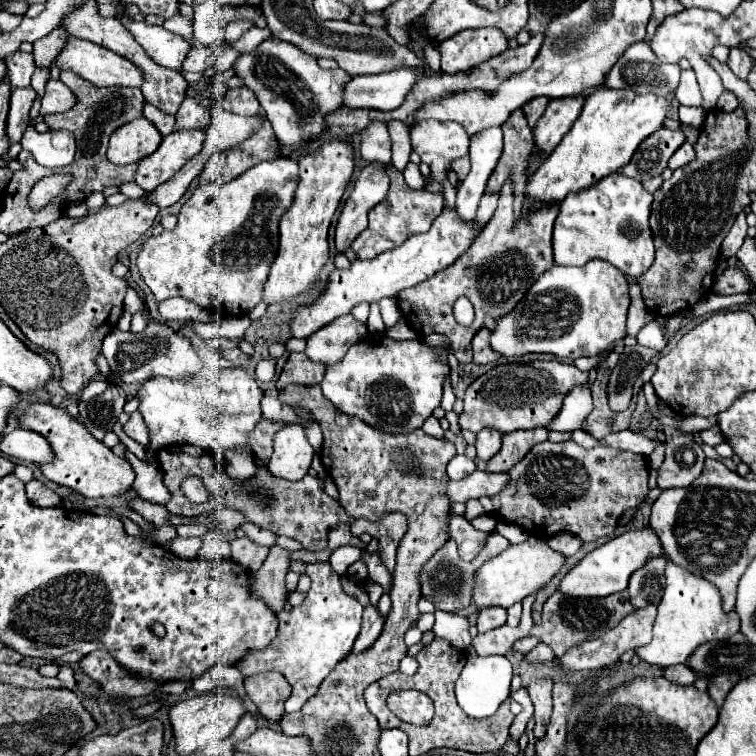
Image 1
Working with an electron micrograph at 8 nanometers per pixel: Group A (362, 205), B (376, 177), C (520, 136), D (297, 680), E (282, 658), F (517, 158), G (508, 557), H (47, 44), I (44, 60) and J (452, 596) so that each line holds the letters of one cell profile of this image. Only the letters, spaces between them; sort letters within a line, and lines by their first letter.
A B
C F
D E
G
H I
J

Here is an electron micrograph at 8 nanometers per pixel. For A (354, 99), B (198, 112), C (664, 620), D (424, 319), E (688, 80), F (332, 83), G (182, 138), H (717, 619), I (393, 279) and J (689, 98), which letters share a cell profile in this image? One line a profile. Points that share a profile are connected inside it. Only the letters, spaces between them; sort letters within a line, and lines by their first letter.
A
B
C H
D
E J
F
G
I

